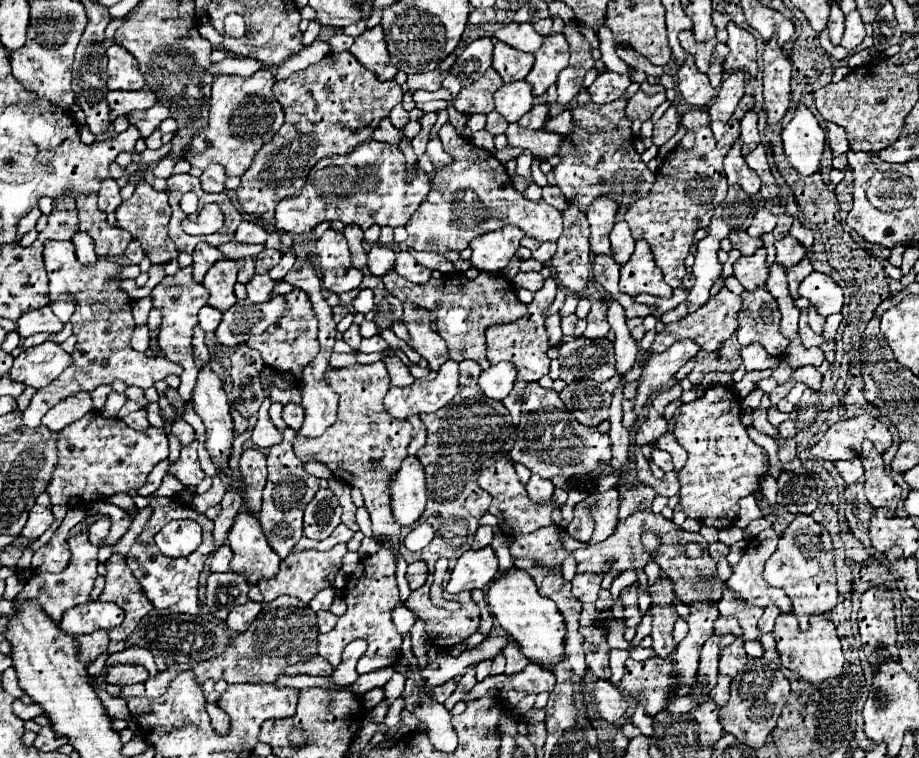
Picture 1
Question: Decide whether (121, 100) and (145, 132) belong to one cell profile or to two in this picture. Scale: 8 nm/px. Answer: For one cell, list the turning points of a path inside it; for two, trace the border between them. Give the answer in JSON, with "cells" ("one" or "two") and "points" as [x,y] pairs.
{"cells":"two","points":[[127,116],[128,113],[131,113],[135,110],[148,110],[150,109],[150,107],[156,105],[157,102]]}

